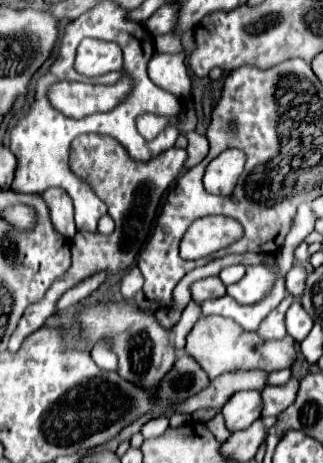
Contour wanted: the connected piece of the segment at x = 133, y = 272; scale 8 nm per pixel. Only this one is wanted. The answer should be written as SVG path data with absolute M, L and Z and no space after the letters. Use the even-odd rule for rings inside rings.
M132 265L122 277L122 295L128 301L134 301L134 293L142 289L142 273L136 265Z

